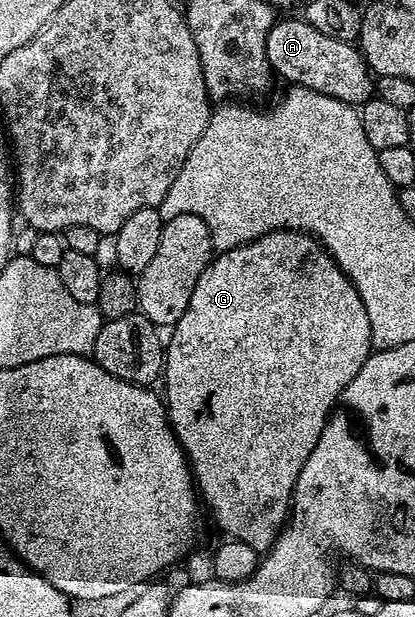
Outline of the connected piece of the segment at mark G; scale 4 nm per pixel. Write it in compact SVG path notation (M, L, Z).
M277 230L259 236L249 244L219 253L212 259L206 270L202 270L202 278L198 278L198 283L194 285L194 294L190 294L190 306L186 306L186 314L182 314L182 318L178 318L178 322L172 325L170 335L172 337L167 337L164 354L162 396L166 401L168 422L188 458L199 499L203 507L205 504L212 511L212 520L225 532L225 537L247 540L250 546L267 550L279 536L282 523L290 515L292 491L296 488L298 474L302 474L302 466L306 466L310 450L318 446L318 438L328 417L332 415L342 390L346 390L346 386L354 382L354 374L362 370L362 362L366 362L366 358L374 351L366 306L362 306L362 298L348 275L332 261L332 255L320 245L316 237L295 230Z

